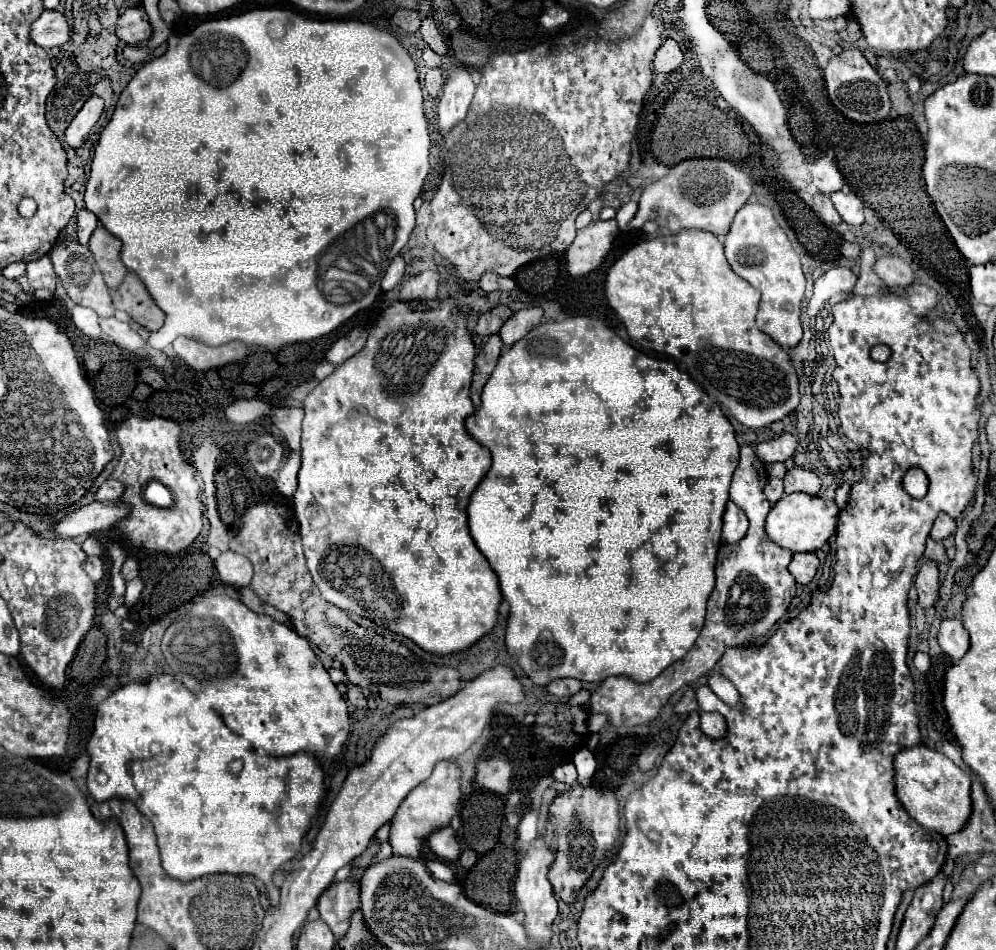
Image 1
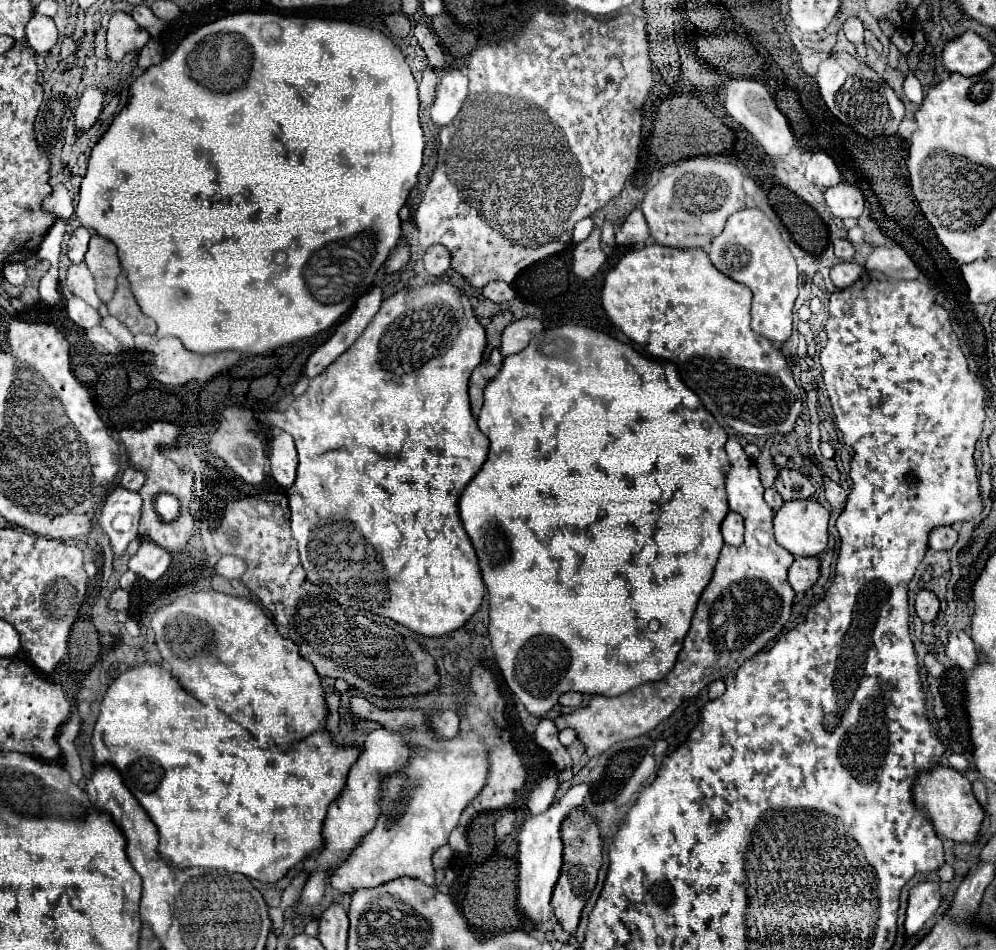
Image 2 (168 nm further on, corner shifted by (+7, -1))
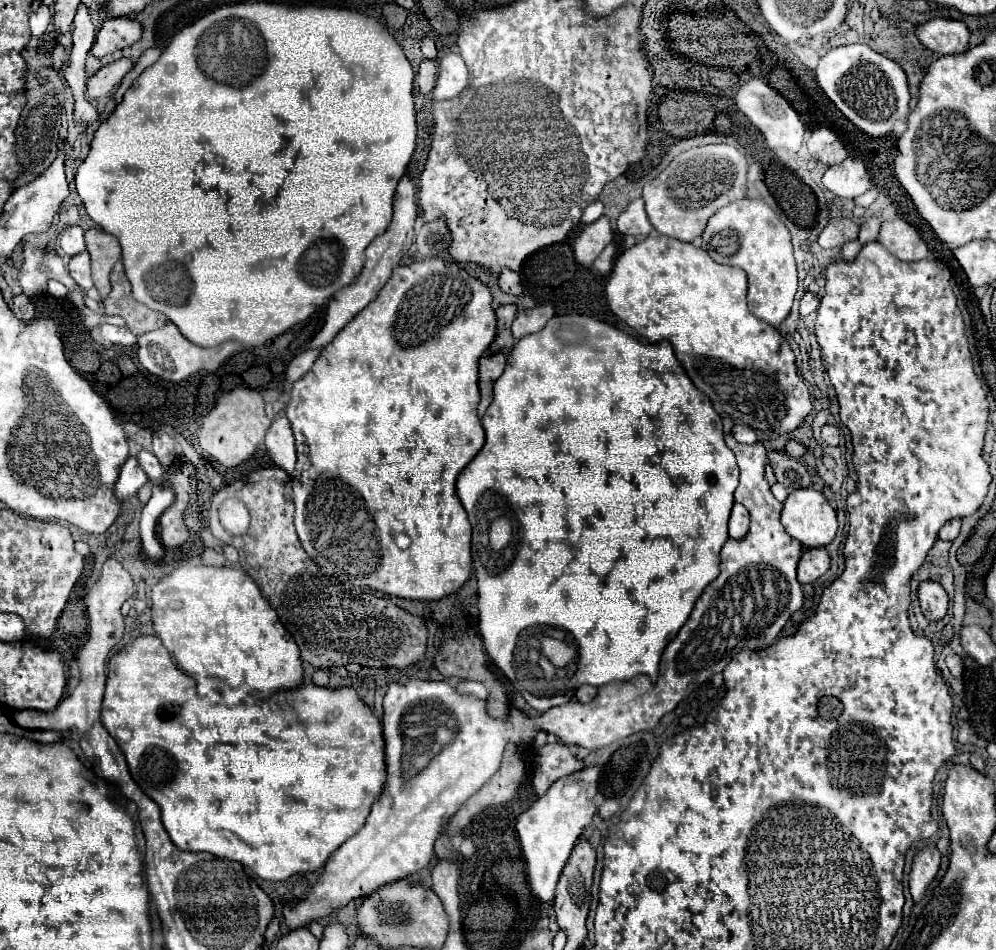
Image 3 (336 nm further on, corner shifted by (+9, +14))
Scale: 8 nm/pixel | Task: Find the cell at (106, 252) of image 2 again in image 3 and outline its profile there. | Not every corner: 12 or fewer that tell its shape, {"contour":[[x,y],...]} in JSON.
{"contour":[[87,230],[95,288],[105,300],[109,272],[121,258],[115,236]]}

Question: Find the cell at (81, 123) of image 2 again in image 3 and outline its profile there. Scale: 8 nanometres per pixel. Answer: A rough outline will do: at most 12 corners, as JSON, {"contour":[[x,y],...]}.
{"contour":[[131,58],[103,66],[87,80],[87,96],[109,96],[135,66]]}

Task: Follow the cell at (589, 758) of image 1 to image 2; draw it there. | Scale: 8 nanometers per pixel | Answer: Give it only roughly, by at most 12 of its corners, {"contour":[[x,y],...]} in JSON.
{"contour":[[573,785],[519,833],[519,905],[547,921],[561,869],[559,827],[585,805]]}

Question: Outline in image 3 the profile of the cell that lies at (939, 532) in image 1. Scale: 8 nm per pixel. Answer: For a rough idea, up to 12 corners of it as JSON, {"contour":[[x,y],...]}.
{"contour":[[951,520],[941,528],[941,540],[955,540],[961,520]]}

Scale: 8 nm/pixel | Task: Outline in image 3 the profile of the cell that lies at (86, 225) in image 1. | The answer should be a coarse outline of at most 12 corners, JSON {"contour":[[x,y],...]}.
{"contour":[[71,226],[59,236],[67,256],[85,250],[83,232]]}

